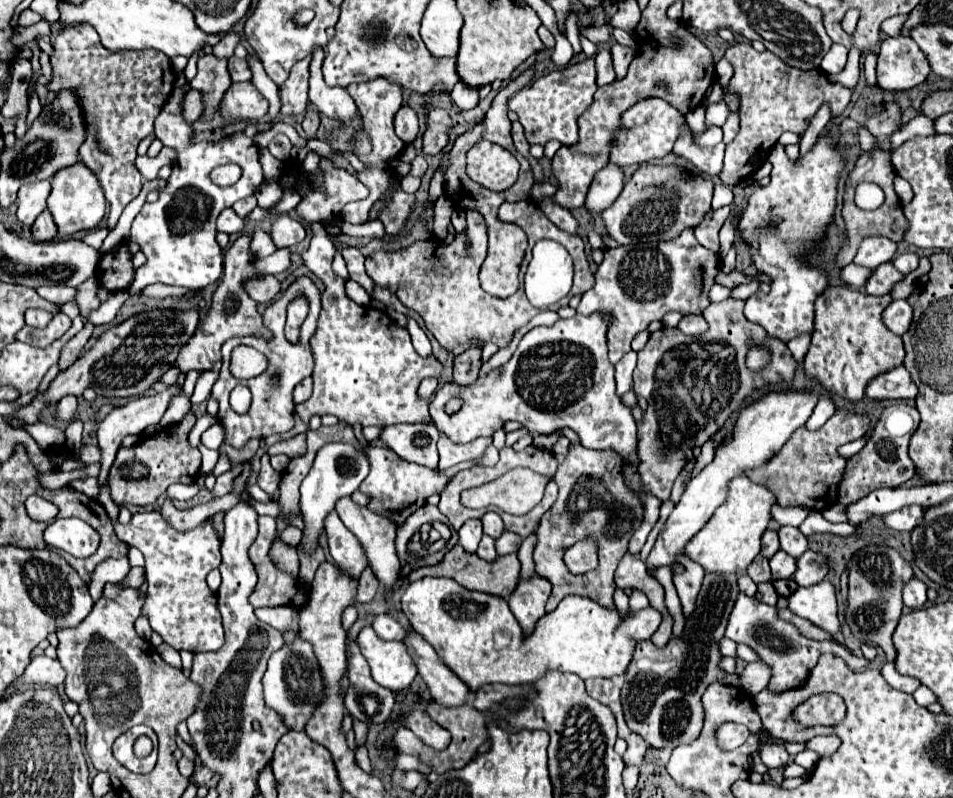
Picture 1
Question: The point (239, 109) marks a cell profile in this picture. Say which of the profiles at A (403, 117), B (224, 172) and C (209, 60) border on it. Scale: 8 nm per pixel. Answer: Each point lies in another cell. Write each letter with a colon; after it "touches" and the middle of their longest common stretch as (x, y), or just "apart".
A: apart
B: apart
C: touches (225, 93)

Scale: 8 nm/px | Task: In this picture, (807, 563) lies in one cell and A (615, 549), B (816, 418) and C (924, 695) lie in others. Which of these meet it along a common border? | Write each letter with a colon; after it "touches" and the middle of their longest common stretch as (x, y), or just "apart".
A: apart
B: apart
C: apart

